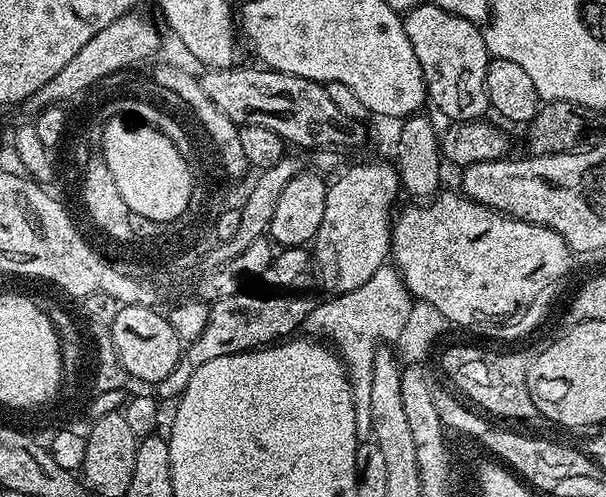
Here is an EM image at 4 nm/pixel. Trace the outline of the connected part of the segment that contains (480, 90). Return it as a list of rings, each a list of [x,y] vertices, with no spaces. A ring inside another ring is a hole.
[[[421,2],[403,17],[406,38],[418,54],[424,81],[428,87],[428,100],[452,122],[478,120],[489,111],[486,94],[486,74],[490,57],[481,25],[454,14],[446,14],[431,2]]]

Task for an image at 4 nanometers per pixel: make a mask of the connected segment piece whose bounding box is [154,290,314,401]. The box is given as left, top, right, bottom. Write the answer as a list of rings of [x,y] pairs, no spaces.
[[[245,290],[243,292],[235,292],[232,296],[227,296],[221,300],[211,301],[208,309],[206,330],[202,330],[202,334],[198,334],[198,338],[191,341],[191,343],[183,349],[178,366],[174,366],[174,370],[170,370],[170,374],[166,374],[166,378],[162,378],[160,383],[155,385],[155,395],[159,397],[161,401],[163,401],[163,399],[175,401],[190,382],[194,370],[198,370],[198,366],[202,366],[214,358],[235,356],[237,352],[251,352],[283,341],[285,338],[291,337],[293,333],[295,333],[292,331],[294,331],[299,324],[301,327],[301,325],[307,321],[308,315],[312,313],[314,307],[313,301],[308,301],[307,298],[304,297],[304,294],[268,295],[272,296],[255,296],[252,290]]]

